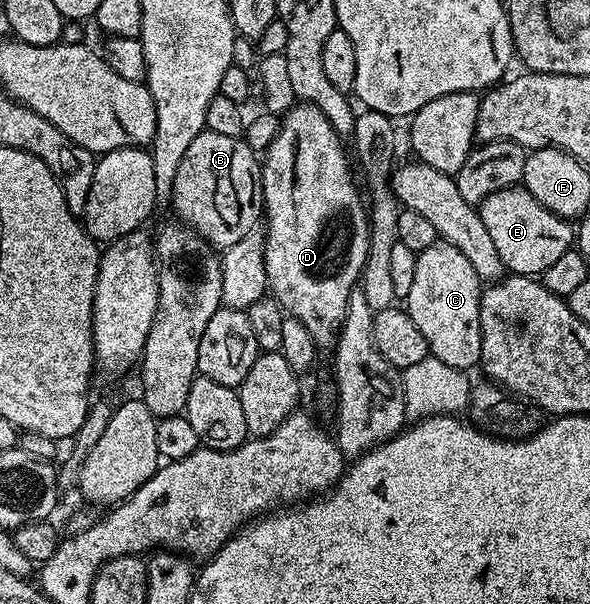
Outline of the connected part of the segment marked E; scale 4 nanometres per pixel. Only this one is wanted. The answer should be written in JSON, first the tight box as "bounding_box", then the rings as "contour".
{"bounding_box":[478,186,574,277],"contour":[[[523,186],[503,188],[478,205],[482,223],[498,249],[498,258],[502,258],[505,269],[518,276],[539,277],[562,254],[573,251],[574,228],[563,216],[548,212]]]}

